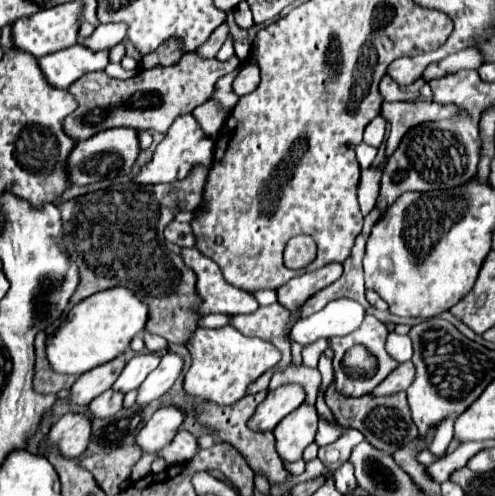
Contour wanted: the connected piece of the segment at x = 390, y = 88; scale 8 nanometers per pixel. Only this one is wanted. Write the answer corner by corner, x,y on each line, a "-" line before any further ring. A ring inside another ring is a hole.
383,76
381,84
379,84
379,90
381,90
381,94
383,94
383,98
385,98
387,102
415,100
420,95
419,92
401,92
399,86
397,86
397,82
395,82
391,76

